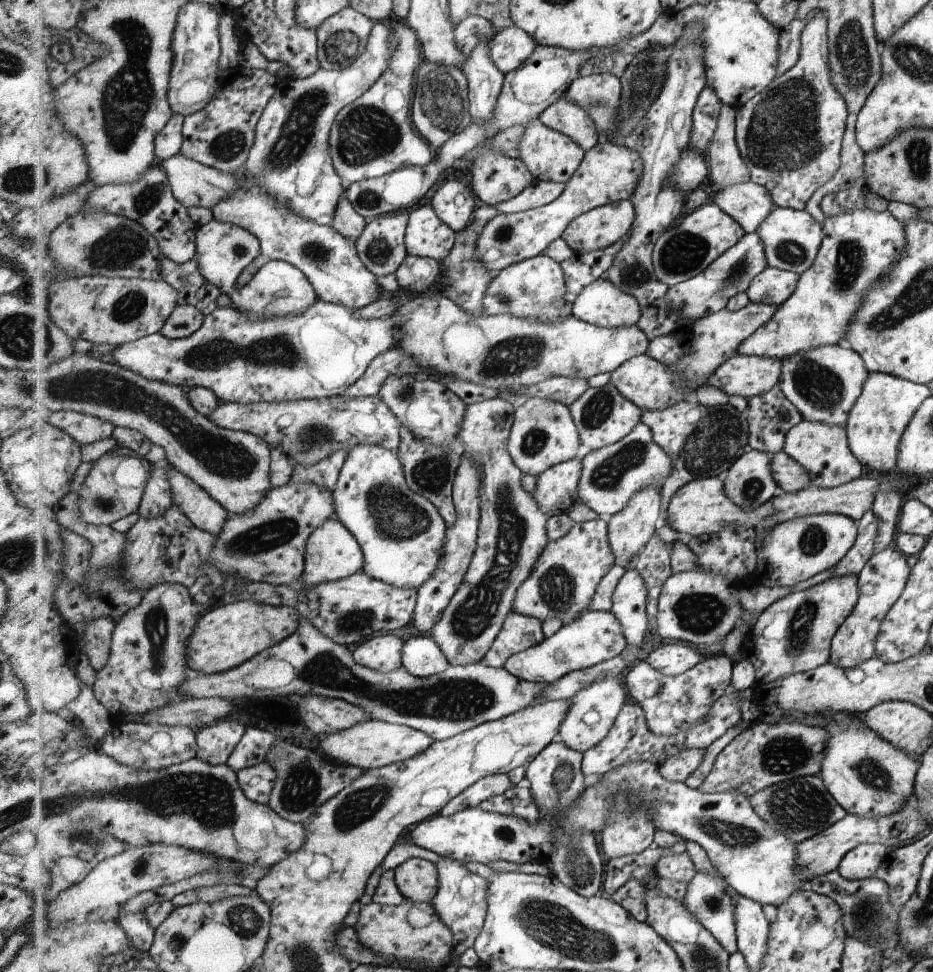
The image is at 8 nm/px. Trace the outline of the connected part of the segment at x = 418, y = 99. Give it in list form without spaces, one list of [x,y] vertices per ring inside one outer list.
[[[425,60],[416,72],[415,102],[412,109],[415,128],[436,149],[449,142],[455,134],[467,130],[472,123],[470,113],[470,86],[467,75],[459,68]]]

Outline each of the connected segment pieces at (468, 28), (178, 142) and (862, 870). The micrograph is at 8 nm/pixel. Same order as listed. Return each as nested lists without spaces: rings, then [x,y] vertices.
[[[471,15],[463,18],[455,29],[455,40],[463,50],[463,54],[469,56],[483,38],[489,38],[496,34],[496,27],[493,22],[485,17]]]
[[[174,114],[167,126],[155,138],[155,157],[158,162],[169,160],[182,153],[186,116]]]
[[[863,843],[846,854],[838,871],[846,879],[851,880],[875,877],[883,856],[885,856],[885,846],[879,843]]]

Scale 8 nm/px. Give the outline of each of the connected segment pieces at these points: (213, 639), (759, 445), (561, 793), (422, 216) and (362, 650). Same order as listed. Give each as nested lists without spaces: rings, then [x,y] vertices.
[[[257,600],[235,601],[205,613],[193,636],[189,638],[187,651],[193,673],[221,674],[237,668],[267,648],[278,645],[299,630],[302,616],[298,607],[273,606]]]
[[[780,385],[765,394],[749,397],[745,415],[750,423],[750,447],[759,452],[767,452],[767,454],[777,454],[783,451],[789,431],[804,420],[801,412],[785,396]]]
[[[553,741],[527,767],[526,778],[529,780],[535,802],[540,812],[547,812],[549,817],[569,810],[575,800],[585,794],[585,774],[583,774],[584,753],[569,748],[563,742]]]
[[[431,203],[414,209],[406,230],[409,255],[445,261],[454,249],[456,232],[435,214]]]
[[[392,633],[374,635],[354,650],[355,662],[377,672],[395,672],[404,666],[405,645],[406,642]]]

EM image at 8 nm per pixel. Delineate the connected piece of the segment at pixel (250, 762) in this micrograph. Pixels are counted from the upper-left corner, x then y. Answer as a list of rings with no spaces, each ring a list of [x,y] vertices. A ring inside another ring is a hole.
[[[253,727],[246,728],[243,740],[231,754],[227,766],[230,766],[231,770],[239,772],[245,768],[261,764],[267,760],[269,748],[273,748],[275,740],[273,732]]]

